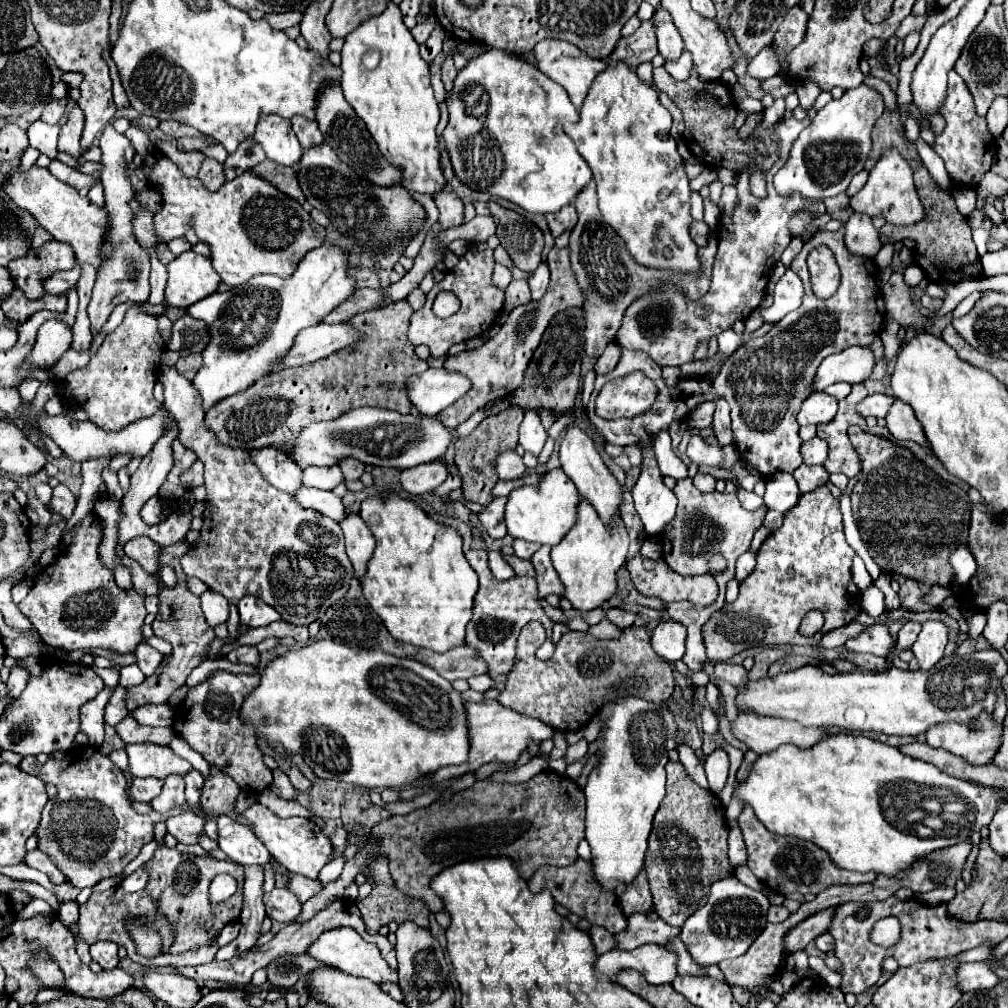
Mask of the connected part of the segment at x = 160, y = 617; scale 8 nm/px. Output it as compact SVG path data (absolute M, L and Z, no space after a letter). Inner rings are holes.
M184 540L172 544L172 546L166 546L166 548L160 548L160 556L158 556L158 570L154 574L154 578L158 580L158 600L160 600L160 610L156 614L156 620L152 622L152 630L160 630L160 638L170 642L172 644L172 654L170 656L164 656L164 660L160 662L160 666L156 668L158 674L152 674L148 676L142 684L138 686L132 686L128 688L126 692L126 708L132 710L132 708L138 708L140 704L162 704L162 702L168 702L168 698L172 696L174 690L178 690L188 674L204 660L206 656L206 650L208 650L208 644L212 642L214 638L214 630L212 626L206 622L204 618L204 612L200 608L200 598L194 596L188 588L186 588L186 574L182 572L180 568L180 558L188 552L188 544ZM164 566L170 566L174 572L176 572L176 586L174 588L168 588L162 580L160 580L160 570Z

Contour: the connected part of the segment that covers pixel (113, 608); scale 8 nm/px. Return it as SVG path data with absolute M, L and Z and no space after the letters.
M84 518L66 554L62 550L48 568L40 570L28 596L18 604L20 612L36 626L44 644L52 648L66 652L104 648L126 654L142 640L142 624L146 618L144 598L134 590L122 592L116 586L114 574L98 562L98 544L100 520Z

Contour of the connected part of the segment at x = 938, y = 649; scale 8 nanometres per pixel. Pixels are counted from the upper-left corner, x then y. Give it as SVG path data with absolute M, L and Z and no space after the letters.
M928 620L922 624L922 632L912 646L920 670L934 668L936 662L944 658L944 648L948 642L948 628L938 620Z

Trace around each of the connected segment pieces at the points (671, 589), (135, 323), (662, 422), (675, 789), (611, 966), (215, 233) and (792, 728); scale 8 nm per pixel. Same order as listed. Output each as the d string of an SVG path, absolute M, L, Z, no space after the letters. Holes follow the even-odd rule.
M640 552L626 562L626 570L630 572L630 580L634 584L634 588L644 594L644 596L654 596L654 598L660 598L664 600L666 604L668 602L676 602L676 600L690 600L698 606L708 606L716 600L718 596L718 586L714 582L714 578L710 574L683 576L674 572L662 558L660 560L650 560L650 558L644 558Z
M130 306L122 324L104 338L92 360L84 368L70 372L66 378L56 382L56 394L66 402L80 406L100 428L124 428L124 424L152 416L152 412L160 408L153 389L163 352L164 340L158 332L156 320L144 314L138 306Z
M844 228L838 232L816 232L810 240L806 240L802 252L792 260L790 268L800 276L804 282L804 300L802 306L790 314L784 316L774 328L760 336L750 338L742 348L738 348L720 368L720 372L714 378L702 376L702 378L682 378L674 388L668 388L662 378L662 370L656 362L652 362L646 352L632 352L622 350L618 366L608 374L598 374L592 400L588 404L588 418L594 422L594 426L602 432L606 442L616 446L636 446L642 452L648 452L654 448L654 440L662 430L668 430L672 422L684 422L686 416L702 402L706 400L718 400L724 398L730 404L732 414L732 430L734 430L734 446L738 448L742 460L758 468L764 476L772 476L776 472L794 472L802 462L800 446L802 438L798 436L798 422L796 414L800 410L800 404L804 396L808 396L808 388L812 384L812 376L820 362L834 354L842 352L850 346L870 346L872 340L878 336L882 324L884 324L884 300L882 290L876 282L878 270L876 262L872 258L856 256L852 254L844 244ZM826 244L834 256L838 256L838 266L842 272L840 288L830 300L818 300L808 282L808 268L806 268L806 256L812 248ZM634 370L644 370L646 376L650 376L660 394L656 400L656 406L648 410L644 416L638 418L618 418L618 420L604 420L596 416L596 396L600 388L608 382L608 378L618 378Z
M668 762L666 774L666 798L654 816L644 866L648 870L654 912L664 922L682 926L692 912L706 904L710 884L728 878L734 868L728 862L728 824L718 796L694 784L680 762Z
M644 944L636 950L612 950L596 960L596 972L614 978L618 970L638 970L650 984L670 984L678 974L678 956L660 944Z
M156 156L156 162L150 168L148 182L162 196L162 210L154 214L154 230L158 240L170 242L172 238L184 238L188 230L194 230L198 240L210 246L212 266L222 282L228 286L244 284L254 274L268 272L276 276L288 276L294 272L294 266L304 258L304 254L312 248L318 248L326 238L326 228L316 222L312 228L312 216L304 212L304 208L296 200L292 200L254 172L243 172L234 180L222 184L220 190L210 192L198 178L186 178L168 156Z
M740 712L732 722L732 734L742 740L756 754L776 750L780 744L796 744L800 748L812 746L826 734L822 728L804 728L794 720L758 716L756 712Z

